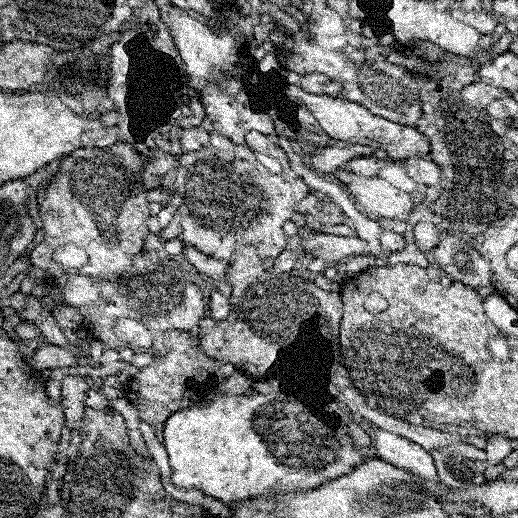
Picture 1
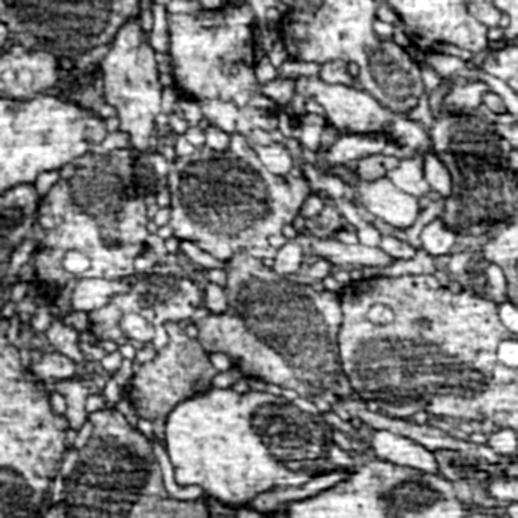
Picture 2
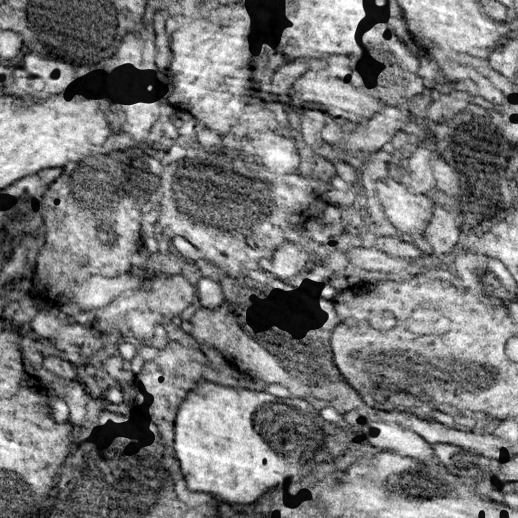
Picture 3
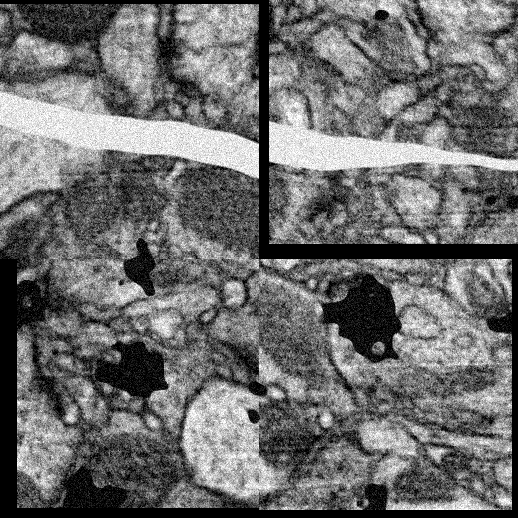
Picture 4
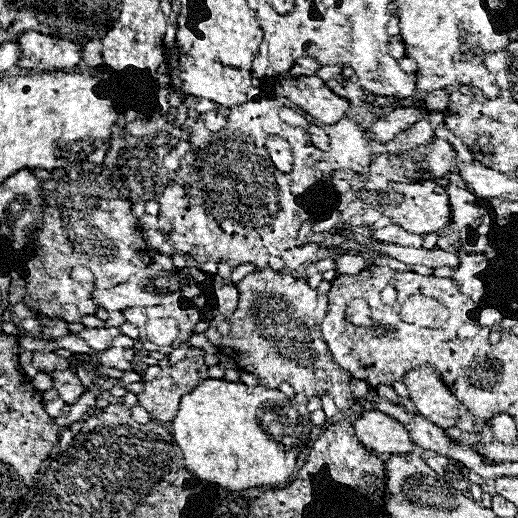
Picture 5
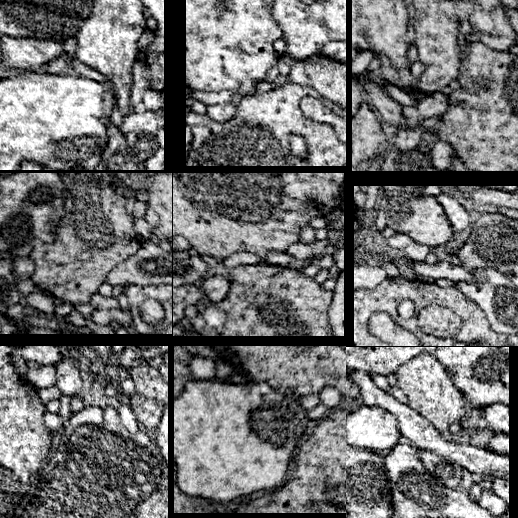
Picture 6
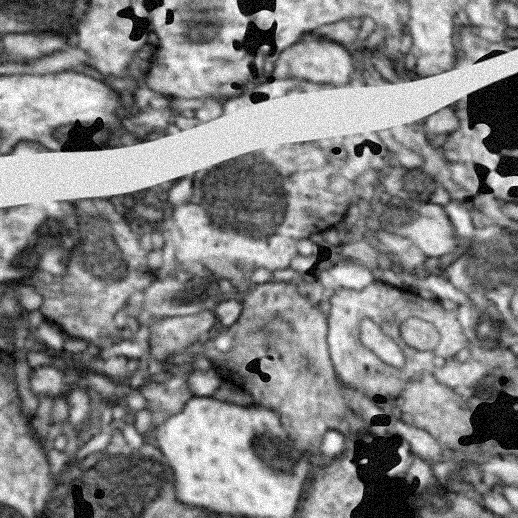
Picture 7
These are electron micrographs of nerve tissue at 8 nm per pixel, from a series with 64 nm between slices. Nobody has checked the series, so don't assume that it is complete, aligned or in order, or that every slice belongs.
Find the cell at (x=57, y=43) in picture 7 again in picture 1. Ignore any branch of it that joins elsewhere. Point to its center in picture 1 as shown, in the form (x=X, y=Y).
(x=18, y=65)

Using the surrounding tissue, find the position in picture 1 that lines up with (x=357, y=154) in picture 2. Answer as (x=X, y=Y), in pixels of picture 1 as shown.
(x=351, y=157)

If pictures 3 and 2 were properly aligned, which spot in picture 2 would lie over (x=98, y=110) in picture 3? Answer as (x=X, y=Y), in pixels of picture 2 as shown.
(x=94, y=104)

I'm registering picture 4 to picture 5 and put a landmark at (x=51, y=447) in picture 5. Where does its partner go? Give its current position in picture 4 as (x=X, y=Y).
(x=67, y=459)

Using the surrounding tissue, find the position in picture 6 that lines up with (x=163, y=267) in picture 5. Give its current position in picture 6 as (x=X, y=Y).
(x=151, y=251)

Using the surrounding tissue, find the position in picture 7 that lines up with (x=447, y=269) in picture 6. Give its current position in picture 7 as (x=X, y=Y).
(x=434, y=283)

